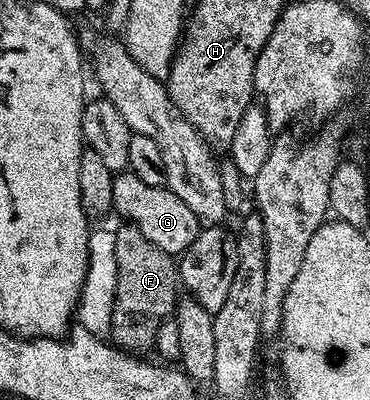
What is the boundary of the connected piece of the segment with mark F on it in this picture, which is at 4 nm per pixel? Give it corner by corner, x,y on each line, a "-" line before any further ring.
123,222
121,226
114,231
118,284
108,335
113,346
127,353
149,352
156,341
160,325
167,317
175,314
175,304
180,298
176,259
164,253
164,249
152,245
152,241
148,241
148,237
144,237
144,233
140,233
140,229
131,223

